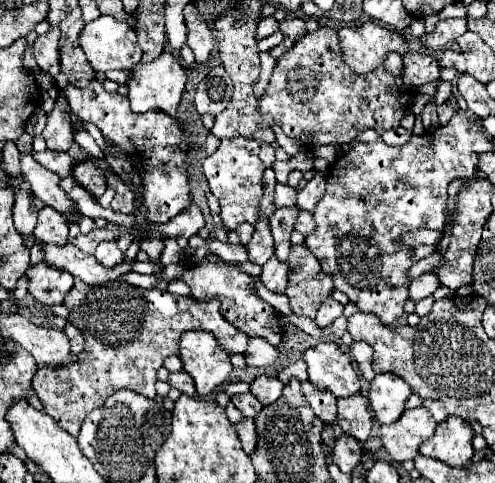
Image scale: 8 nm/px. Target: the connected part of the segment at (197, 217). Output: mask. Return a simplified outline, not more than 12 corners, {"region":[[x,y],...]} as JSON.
{"region":[[191,202],[167,224],[153,224],[151,238],[189,238],[205,226]]}

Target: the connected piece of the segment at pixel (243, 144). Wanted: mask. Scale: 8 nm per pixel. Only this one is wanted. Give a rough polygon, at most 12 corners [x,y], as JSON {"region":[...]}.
{"region":[[221,140],[203,174],[235,230],[255,224],[263,196],[261,142]]}

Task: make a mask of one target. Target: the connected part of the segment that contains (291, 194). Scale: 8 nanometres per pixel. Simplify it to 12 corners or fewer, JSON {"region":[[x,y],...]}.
{"region":[[277,184],[273,194],[275,208],[295,206],[297,190]]}

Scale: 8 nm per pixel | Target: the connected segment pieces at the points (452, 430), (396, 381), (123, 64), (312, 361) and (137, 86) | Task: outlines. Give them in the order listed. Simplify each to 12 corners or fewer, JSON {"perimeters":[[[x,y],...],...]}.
{"perimeters":[[[451,416],[423,442],[423,456],[449,466],[467,466],[475,432]],[[377,374],[369,402],[381,424],[401,418],[411,388]],[[99,16],[79,36],[97,72],[133,68],[131,26]],[[335,342],[305,352],[309,382],[335,398],[359,392],[355,364]],[[173,54],[139,64],[127,86],[133,112],[175,118],[185,72]]]}

